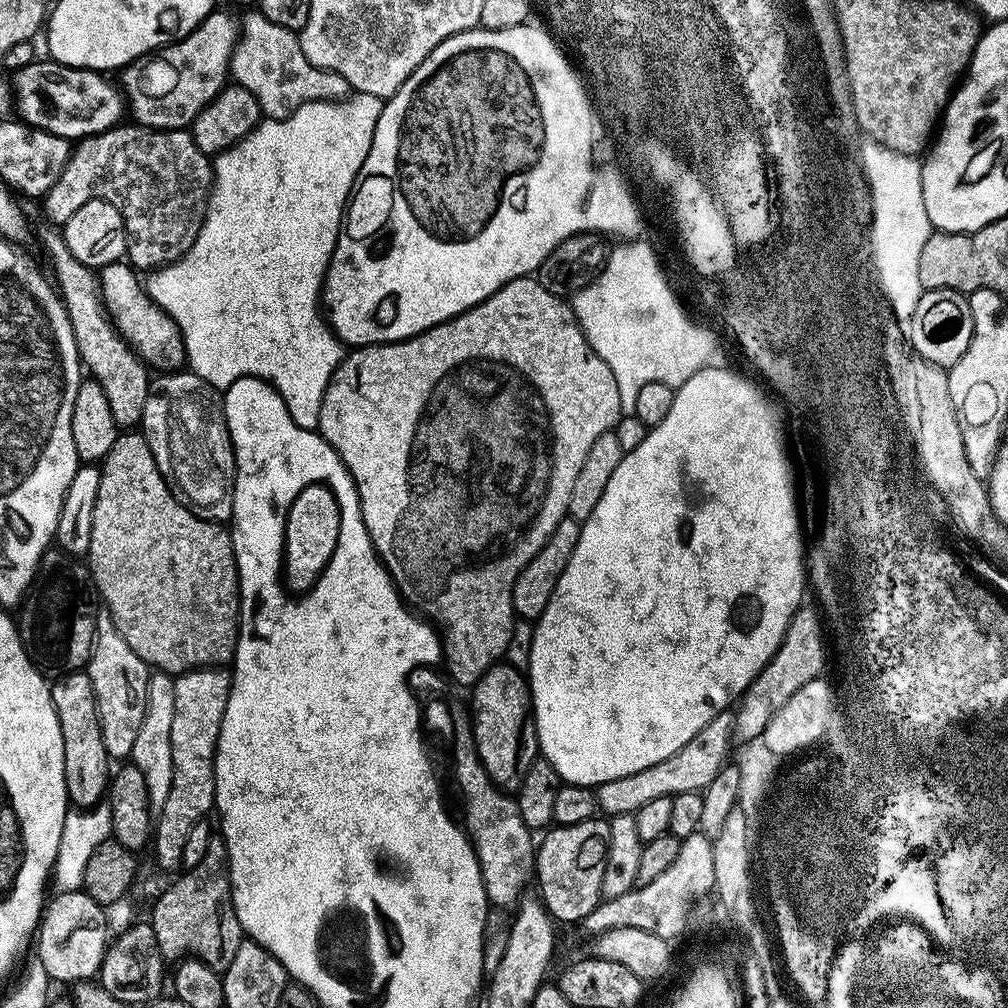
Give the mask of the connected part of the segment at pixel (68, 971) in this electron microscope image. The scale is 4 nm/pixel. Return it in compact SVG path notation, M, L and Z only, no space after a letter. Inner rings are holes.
M82 890L63 892L56 896L53 901L49 901L38 930L37 957L46 968L51 981L64 982L67 986L89 983L99 975L107 956L110 944L109 915Z

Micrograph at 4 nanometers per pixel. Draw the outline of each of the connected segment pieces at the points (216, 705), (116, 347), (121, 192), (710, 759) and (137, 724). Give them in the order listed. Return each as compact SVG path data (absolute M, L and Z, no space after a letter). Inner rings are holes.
M223 667L202 668L199 672L177 676L175 681L174 786L170 786L170 798L166 806L159 809L154 824L156 868L167 874L181 871L186 842L190 842L190 830L194 830L194 826L207 817L204 815L208 811L211 813L216 806L216 747L232 689L232 672Z
M48 230L44 236L44 246L52 255L52 264L56 267L56 278L62 300L68 306L68 317L74 326L83 367L106 390L106 399L114 413L114 422L121 430L136 430L143 425L146 402L152 392L152 380L148 372L149 365L142 361L131 345L120 335L113 317L104 305L98 276L93 269L76 261L64 241L63 231Z
M139 126L111 128L101 136L89 136L75 145L72 160L66 166L62 178L48 191L42 201L49 225L65 226L92 200L105 200L122 214L130 247L127 259L132 268L159 270L175 264L192 246L206 219L208 202L214 187L214 164L209 156L202 154L194 142L191 131L155 132L152 128Z
M722 714L694 738L674 758L666 758L666 762L658 762L658 766L650 766L650 770L642 770L642 774L630 774L630 778L618 778L618 782L606 782L595 789L596 803L605 817L635 816L642 806L655 802L658 798L675 798L682 794L704 794L711 783L729 763L728 747L734 744L734 720L731 715Z
M111 623L99 625L96 644L92 647L92 657L87 666L87 674L94 686L94 698L98 702L98 714L102 742L105 743L109 761L128 762L134 754L134 742L138 742L138 733L142 731L142 722L148 709L148 682L150 669L148 664L116 631Z

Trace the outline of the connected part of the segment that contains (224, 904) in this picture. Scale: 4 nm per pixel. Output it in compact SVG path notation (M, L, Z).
M213 838L202 863L187 869L176 879L158 896L150 917L154 938L158 938L165 961L195 958L222 974L230 962L234 962L234 954L238 954L246 940L232 897L232 869L228 866L227 844L223 839Z

